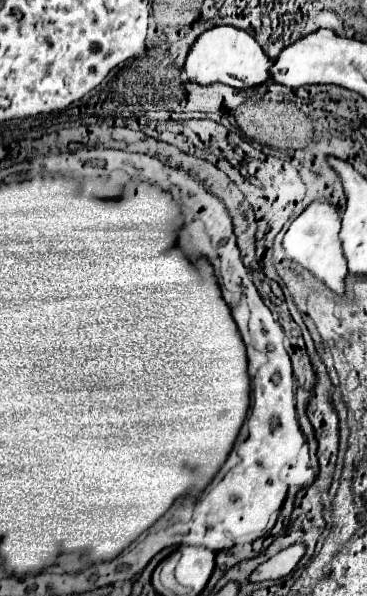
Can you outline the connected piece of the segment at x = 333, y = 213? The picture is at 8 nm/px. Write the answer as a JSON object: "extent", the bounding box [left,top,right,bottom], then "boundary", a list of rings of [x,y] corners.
{"extent":[283,199,349,295],"boundary":[[[317,199],[291,223],[289,231],[283,237],[283,249],[291,261],[307,269],[327,289],[331,289],[337,295],[343,295],[349,269],[347,269],[347,259],[343,255],[339,231],[341,231],[339,211],[325,199]]]}

